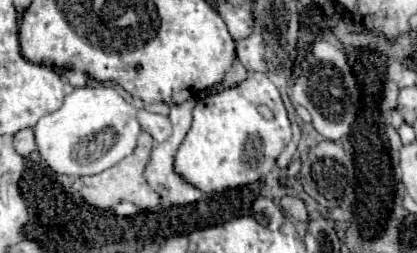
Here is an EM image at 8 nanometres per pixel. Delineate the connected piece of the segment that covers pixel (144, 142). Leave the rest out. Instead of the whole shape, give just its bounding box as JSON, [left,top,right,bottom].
[72,132,160,210]

